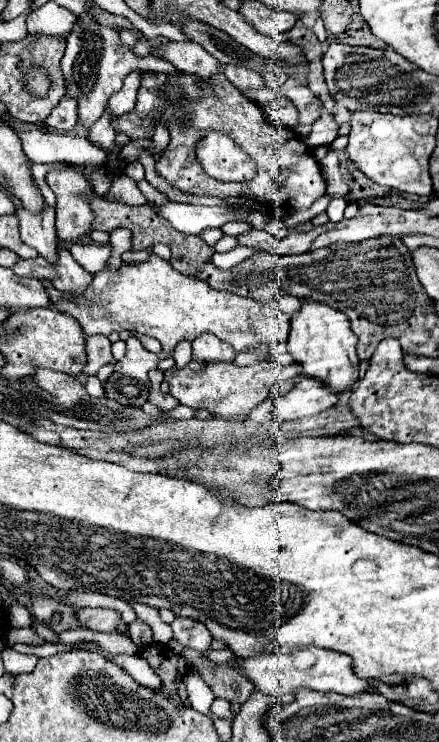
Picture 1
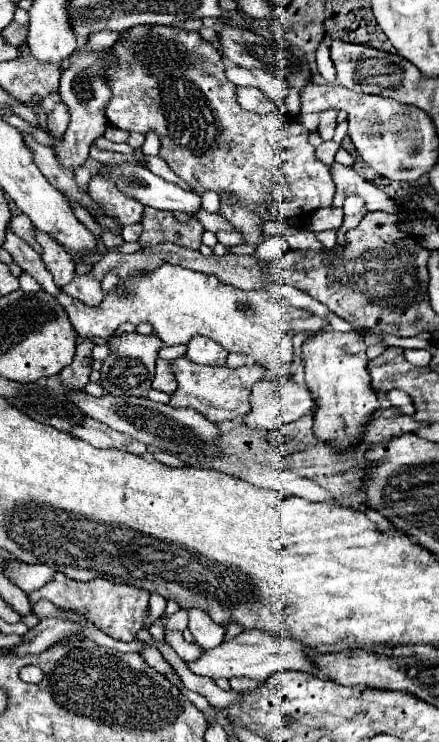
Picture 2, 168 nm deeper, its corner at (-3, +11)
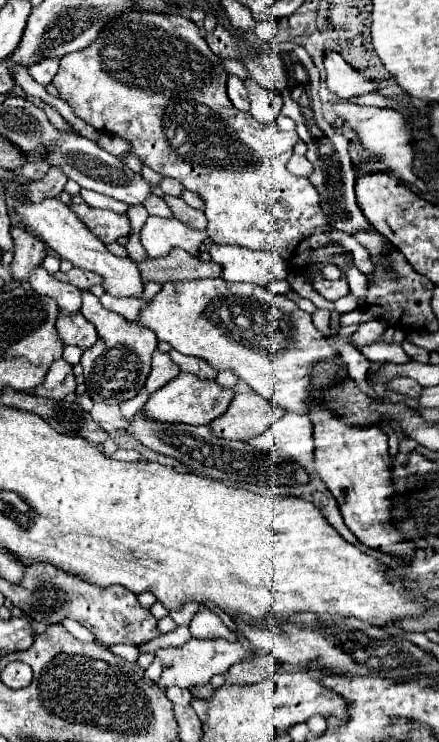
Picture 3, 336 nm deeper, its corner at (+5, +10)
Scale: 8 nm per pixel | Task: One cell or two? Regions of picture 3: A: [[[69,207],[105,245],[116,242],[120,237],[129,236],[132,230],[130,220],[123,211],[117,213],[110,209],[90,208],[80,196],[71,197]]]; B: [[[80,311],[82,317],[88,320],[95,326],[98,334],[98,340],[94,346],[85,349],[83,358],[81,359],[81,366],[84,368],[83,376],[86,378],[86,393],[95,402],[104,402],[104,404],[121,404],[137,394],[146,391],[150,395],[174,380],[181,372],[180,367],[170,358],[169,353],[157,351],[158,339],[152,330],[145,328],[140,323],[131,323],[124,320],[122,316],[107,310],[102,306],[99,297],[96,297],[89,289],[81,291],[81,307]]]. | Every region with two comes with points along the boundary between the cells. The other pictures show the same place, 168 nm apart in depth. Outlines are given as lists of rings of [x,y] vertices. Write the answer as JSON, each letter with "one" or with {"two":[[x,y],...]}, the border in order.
{"A":"one","B":{"two":[[156,351],[150,358],[150,369],[145,379],[144,390]]}}

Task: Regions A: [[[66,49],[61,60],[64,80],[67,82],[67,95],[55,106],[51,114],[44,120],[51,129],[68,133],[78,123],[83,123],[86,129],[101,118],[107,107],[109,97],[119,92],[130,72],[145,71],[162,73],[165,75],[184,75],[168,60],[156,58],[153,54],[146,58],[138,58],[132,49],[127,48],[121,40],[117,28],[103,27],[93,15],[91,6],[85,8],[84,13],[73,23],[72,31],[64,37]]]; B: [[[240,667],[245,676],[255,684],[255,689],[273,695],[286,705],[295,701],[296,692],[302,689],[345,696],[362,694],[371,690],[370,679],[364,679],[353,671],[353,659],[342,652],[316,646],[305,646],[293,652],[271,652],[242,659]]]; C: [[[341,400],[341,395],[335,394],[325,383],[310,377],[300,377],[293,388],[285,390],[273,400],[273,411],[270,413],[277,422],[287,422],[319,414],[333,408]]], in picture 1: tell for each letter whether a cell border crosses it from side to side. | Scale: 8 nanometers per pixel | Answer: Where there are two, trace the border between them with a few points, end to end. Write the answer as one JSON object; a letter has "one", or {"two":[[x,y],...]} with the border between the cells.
{"A":{"two":[[67,95],[71,95],[77,102],[78,119]]},"B":"one","C":"one"}

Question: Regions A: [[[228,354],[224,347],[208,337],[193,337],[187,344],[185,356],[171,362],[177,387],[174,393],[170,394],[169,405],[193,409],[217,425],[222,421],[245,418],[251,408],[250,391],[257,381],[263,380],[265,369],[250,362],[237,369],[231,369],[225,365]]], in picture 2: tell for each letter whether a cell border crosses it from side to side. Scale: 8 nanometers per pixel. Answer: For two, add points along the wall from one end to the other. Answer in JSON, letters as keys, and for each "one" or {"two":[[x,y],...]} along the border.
{"A":{"two":[[185,356],[200,364],[211,366],[224,365]]}}

